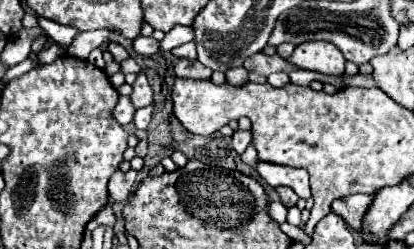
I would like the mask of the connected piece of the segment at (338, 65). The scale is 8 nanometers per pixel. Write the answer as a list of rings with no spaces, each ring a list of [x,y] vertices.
[[[325,41],[301,43],[295,51],[287,57],[287,61],[299,69],[309,69],[325,75],[343,75],[345,71],[345,57],[333,45]]]

